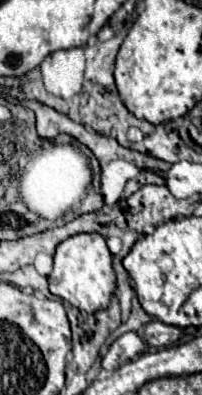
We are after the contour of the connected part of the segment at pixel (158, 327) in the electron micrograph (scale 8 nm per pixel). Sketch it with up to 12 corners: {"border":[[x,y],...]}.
{"border":[[151,320],[141,330],[149,348],[165,348],[181,338],[177,326]]}

